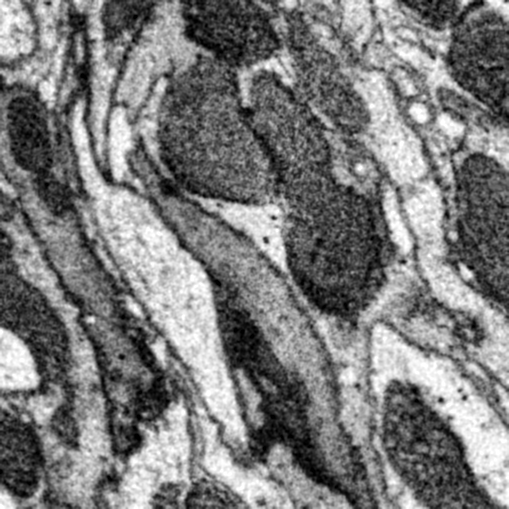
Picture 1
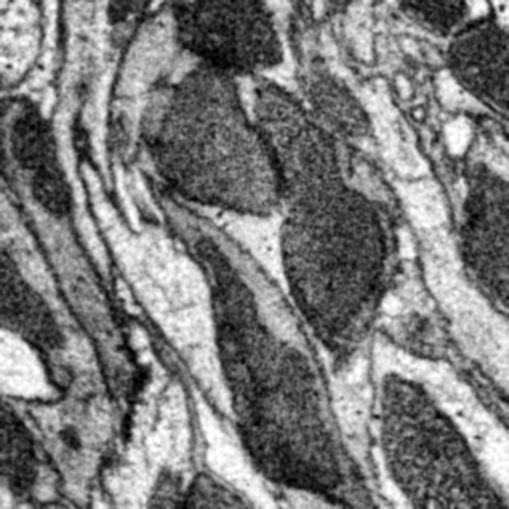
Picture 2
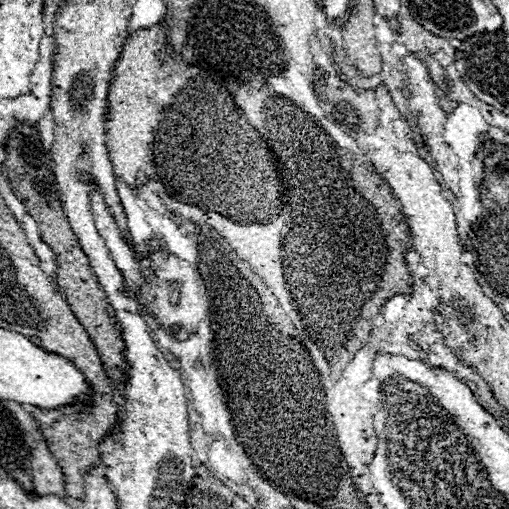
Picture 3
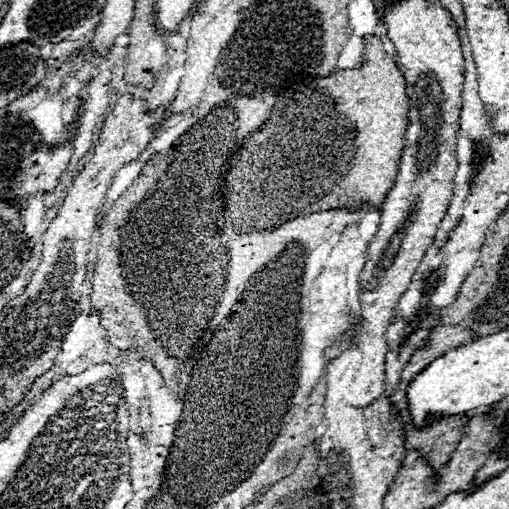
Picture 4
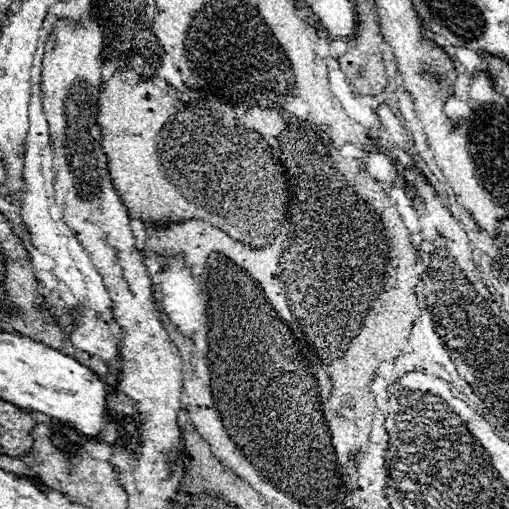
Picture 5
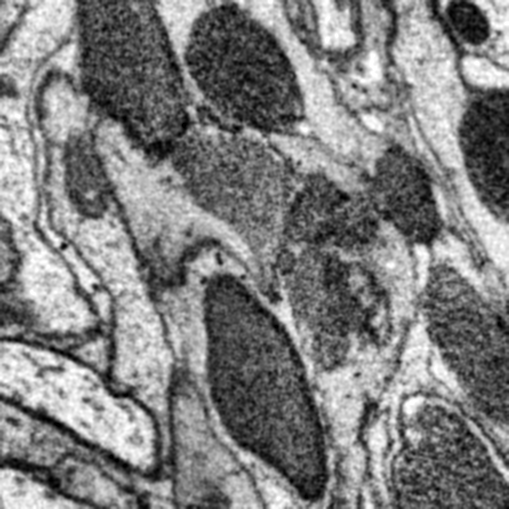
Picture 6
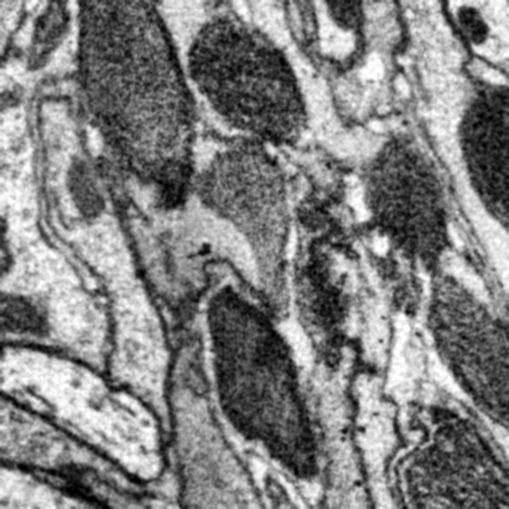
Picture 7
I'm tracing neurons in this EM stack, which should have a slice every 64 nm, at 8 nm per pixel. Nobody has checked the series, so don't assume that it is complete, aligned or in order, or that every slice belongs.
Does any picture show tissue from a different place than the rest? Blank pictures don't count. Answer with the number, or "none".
none

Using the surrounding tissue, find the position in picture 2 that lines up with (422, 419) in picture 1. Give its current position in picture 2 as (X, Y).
(422, 419)

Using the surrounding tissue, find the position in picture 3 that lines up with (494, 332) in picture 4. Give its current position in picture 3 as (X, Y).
(14, 332)

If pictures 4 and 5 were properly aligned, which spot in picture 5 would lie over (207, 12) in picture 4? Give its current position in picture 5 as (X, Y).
(301, 12)

